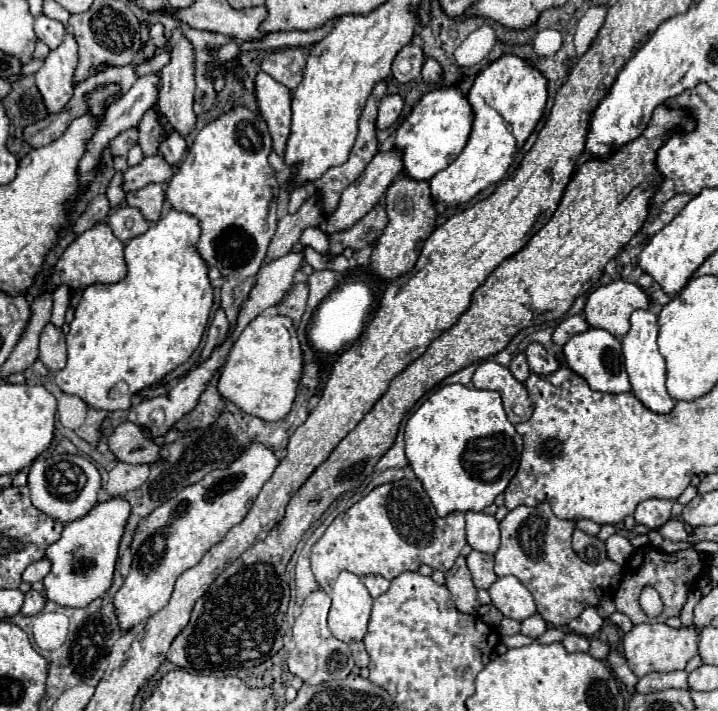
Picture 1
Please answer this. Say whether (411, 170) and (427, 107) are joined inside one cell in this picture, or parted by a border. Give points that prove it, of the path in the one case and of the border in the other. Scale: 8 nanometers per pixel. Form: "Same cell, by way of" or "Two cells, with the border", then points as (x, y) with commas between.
Same cell, by way of (413, 153)

